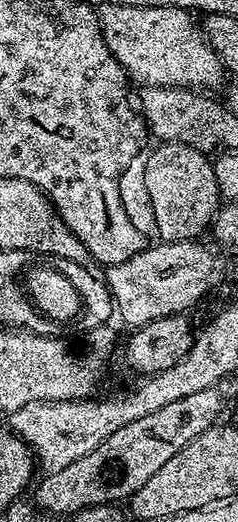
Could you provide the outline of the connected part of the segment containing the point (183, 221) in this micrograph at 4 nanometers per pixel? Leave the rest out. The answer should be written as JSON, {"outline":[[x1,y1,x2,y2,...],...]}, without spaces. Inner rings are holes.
{"outline":[[179,142,155,145,146,166,146,194,154,209,154,222,158,225,162,242,189,242,211,229,220,209,220,195,213,161,196,148]]}

